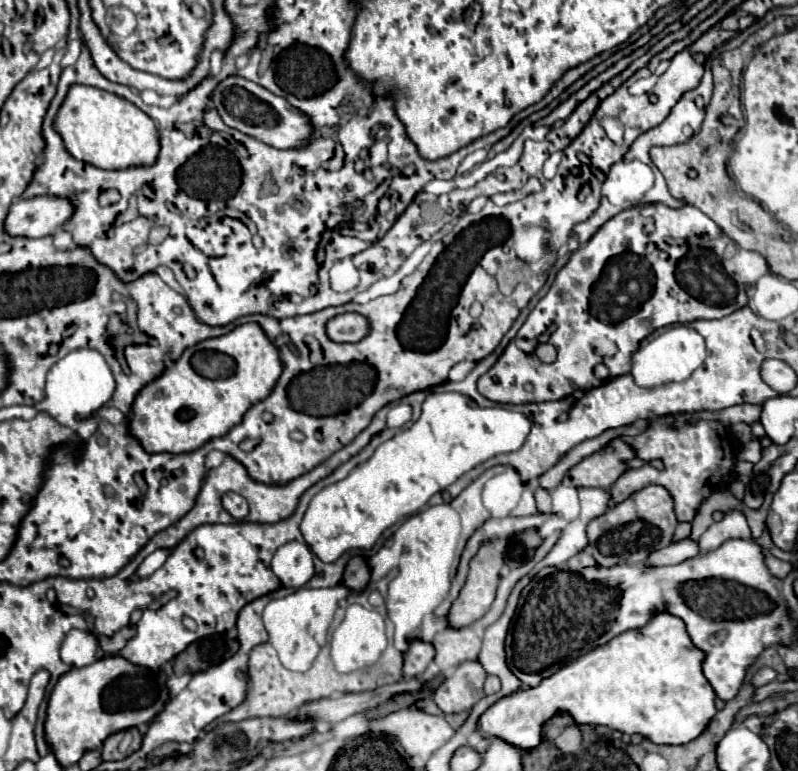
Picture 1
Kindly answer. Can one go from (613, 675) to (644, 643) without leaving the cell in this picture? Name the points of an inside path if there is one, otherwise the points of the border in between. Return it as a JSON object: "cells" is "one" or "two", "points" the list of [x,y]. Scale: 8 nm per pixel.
{"cells":"one","points":[[628,664]]}

